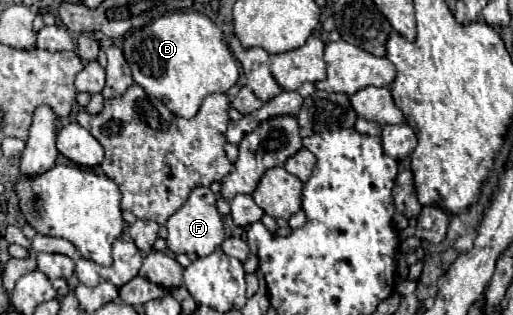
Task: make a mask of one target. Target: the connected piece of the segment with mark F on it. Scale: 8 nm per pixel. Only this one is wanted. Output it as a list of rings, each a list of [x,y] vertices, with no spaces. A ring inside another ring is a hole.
[[[194,188],[186,204],[176,214],[170,216],[166,228],[168,228],[166,244],[174,254],[196,254],[202,258],[212,254],[226,238],[222,216],[216,210],[216,196],[210,188]]]

